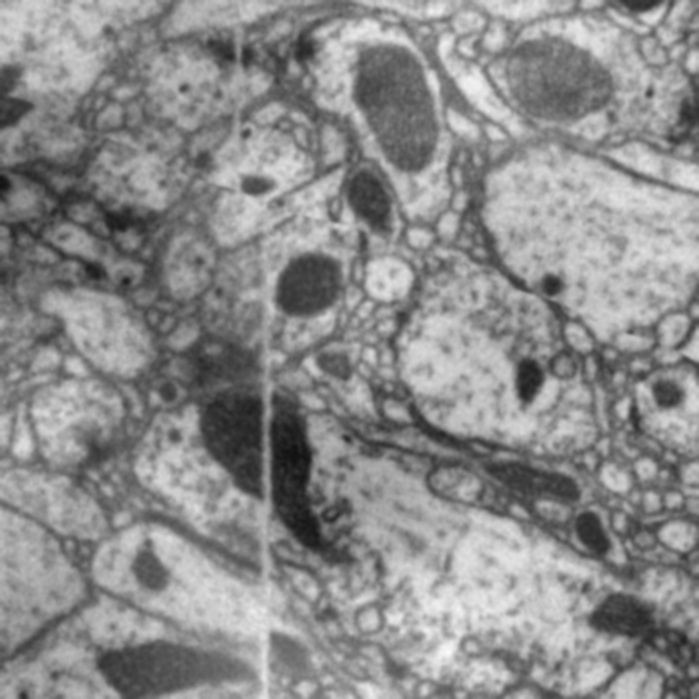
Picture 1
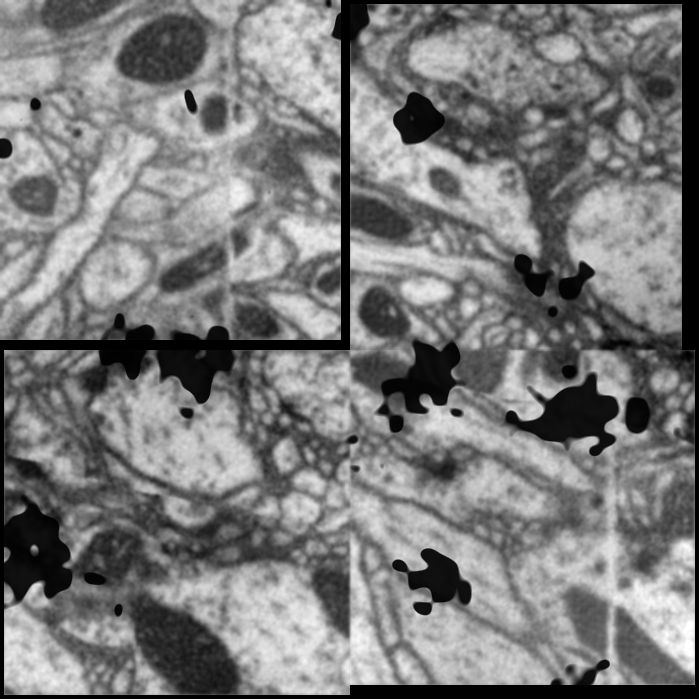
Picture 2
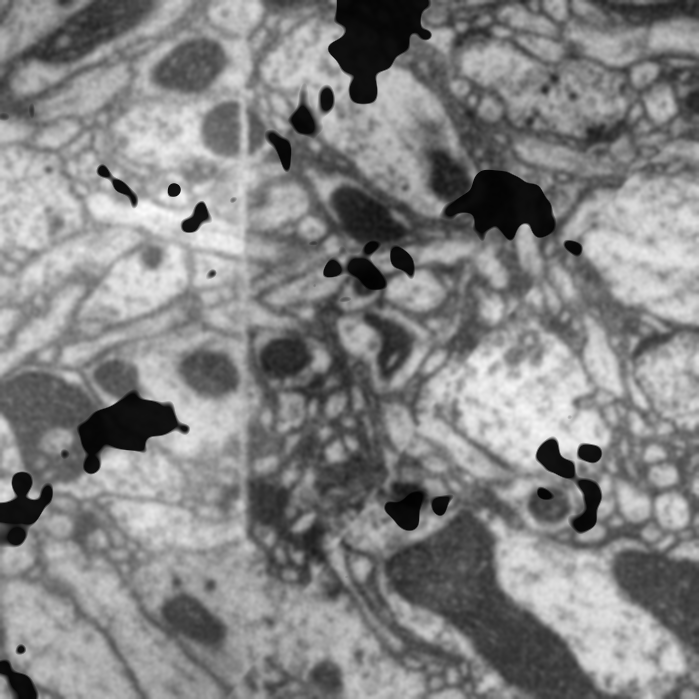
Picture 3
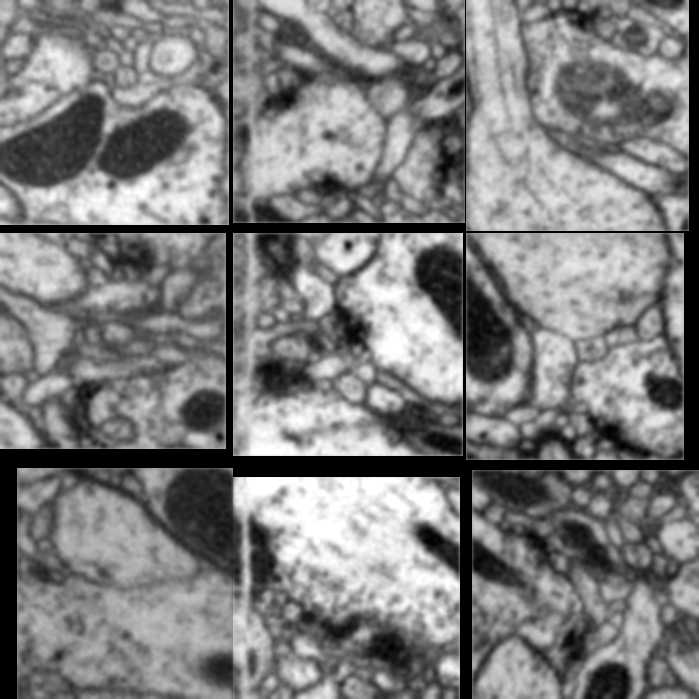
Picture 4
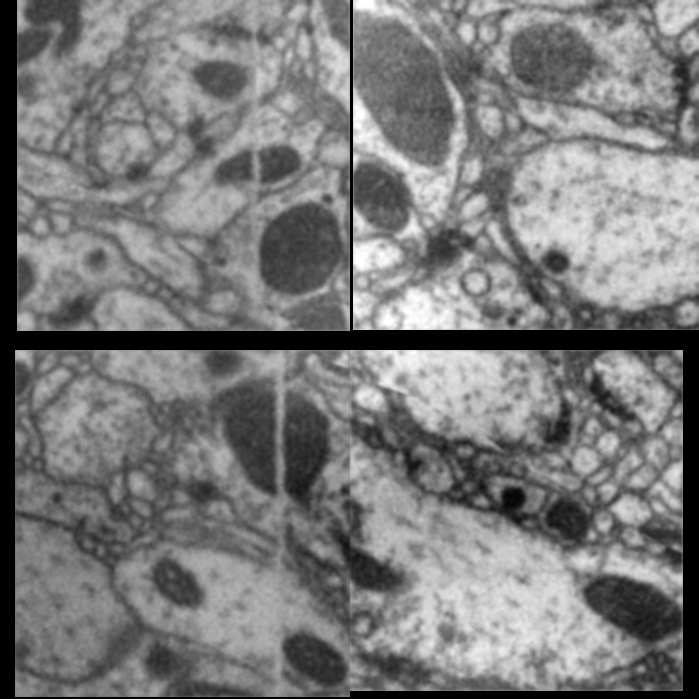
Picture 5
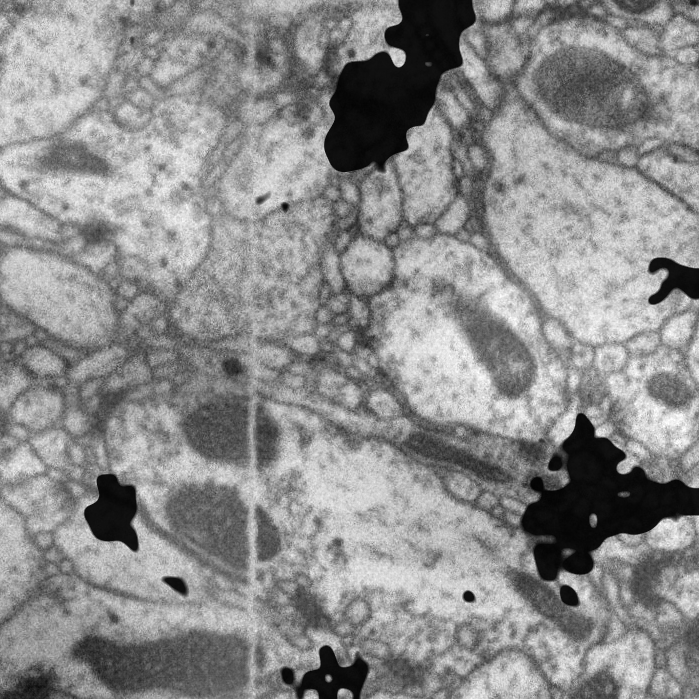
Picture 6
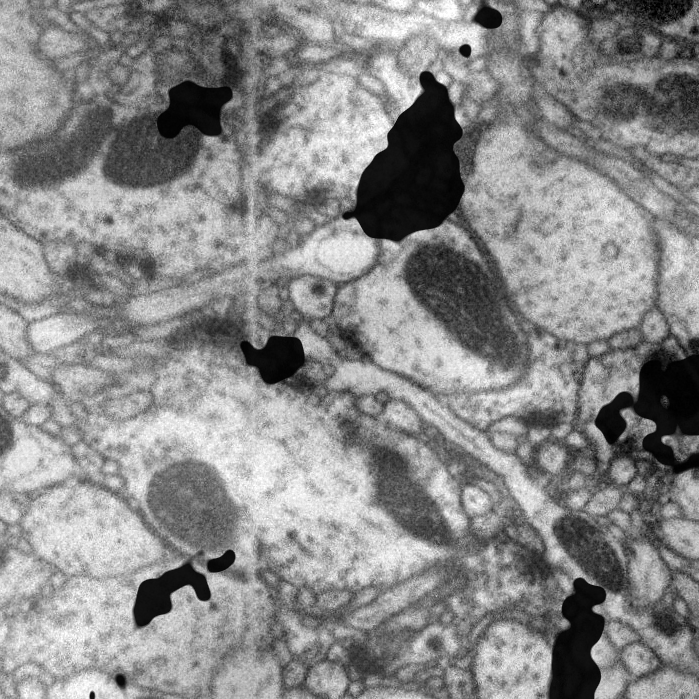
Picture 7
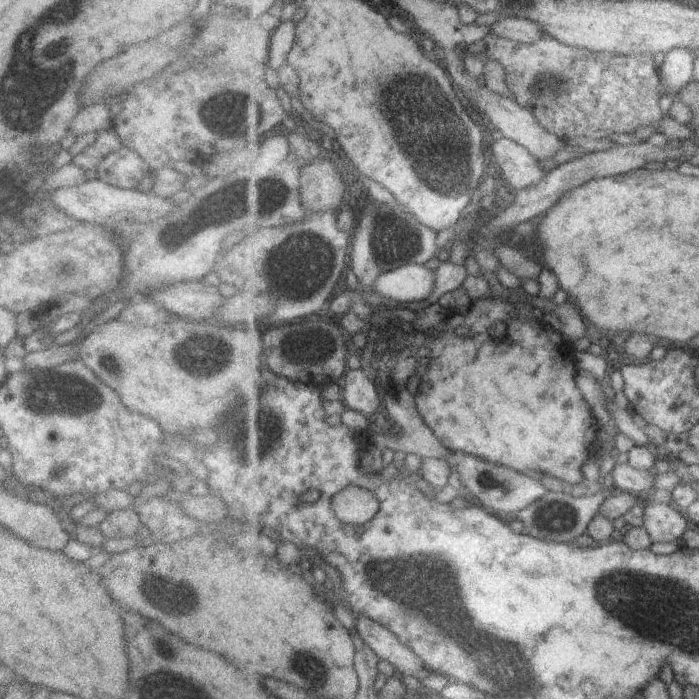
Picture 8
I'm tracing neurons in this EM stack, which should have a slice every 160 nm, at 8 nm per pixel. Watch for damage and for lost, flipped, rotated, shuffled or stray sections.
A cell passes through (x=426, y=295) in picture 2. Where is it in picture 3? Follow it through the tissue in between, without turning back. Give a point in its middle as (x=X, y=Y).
(x=421, y=291)

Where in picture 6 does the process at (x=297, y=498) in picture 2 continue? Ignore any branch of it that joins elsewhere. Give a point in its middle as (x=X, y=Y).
(x=674, y=535)

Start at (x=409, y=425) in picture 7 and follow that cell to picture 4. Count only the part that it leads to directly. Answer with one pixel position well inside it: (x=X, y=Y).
(x=388, y=404)

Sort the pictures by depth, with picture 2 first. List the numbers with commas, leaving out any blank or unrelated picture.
2, 3, 8, 5, 1, 6, 4, 7

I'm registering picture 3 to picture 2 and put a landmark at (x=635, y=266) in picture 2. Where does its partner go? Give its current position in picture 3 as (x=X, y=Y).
(x=676, y=256)

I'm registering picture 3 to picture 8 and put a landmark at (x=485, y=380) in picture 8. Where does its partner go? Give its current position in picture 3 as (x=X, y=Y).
(x=494, y=370)

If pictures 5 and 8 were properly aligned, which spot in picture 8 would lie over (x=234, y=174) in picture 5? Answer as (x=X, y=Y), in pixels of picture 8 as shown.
(x=231, y=201)

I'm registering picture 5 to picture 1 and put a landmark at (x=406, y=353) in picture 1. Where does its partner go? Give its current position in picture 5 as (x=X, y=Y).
(x=382, y=319)

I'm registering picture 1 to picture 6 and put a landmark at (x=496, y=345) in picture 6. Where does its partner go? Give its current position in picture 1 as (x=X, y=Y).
(x=510, y=351)

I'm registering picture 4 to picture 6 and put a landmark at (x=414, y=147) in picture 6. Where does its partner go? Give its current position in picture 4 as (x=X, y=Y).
(x=412, y=136)

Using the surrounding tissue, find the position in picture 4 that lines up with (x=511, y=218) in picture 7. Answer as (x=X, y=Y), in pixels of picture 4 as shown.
(x=500, y=216)

